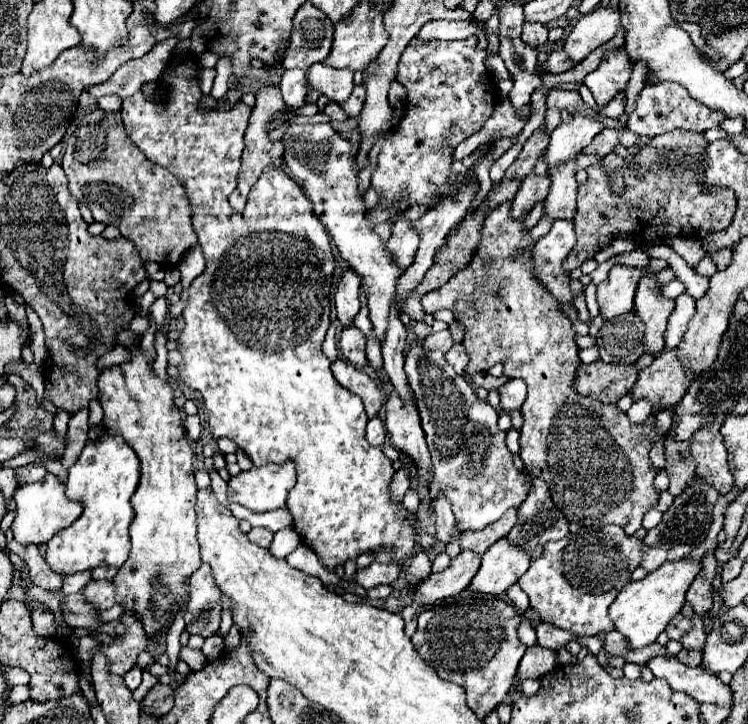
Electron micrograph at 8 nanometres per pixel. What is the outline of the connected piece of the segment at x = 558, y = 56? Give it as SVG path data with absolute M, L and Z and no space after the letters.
M558 47L550 53L548 61L544 63L544 67L550 71L550 73L564 73L564 71L570 71L574 67L574 61L564 53L564 47Z

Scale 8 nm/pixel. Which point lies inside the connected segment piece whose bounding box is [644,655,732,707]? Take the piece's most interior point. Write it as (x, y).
(703, 686)

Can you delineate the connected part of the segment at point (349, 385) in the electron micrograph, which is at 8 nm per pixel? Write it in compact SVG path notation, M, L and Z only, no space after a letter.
M336 359L332 363L332 373L342 387L346 387L348 391L352 391L354 395L358 395L364 401L364 409L370 419L378 415L380 407L384 405L386 395L378 389L376 381L370 375L366 375L362 369L358 369L356 365L342 361L342 359Z

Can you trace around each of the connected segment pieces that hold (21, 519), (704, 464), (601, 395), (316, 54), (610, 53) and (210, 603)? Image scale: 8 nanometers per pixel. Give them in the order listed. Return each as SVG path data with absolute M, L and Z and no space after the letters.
M48 473L44 479L36 483L26 483L24 487L18 487L14 493L14 501L16 501L16 517L12 523L12 531L14 539L22 545L48 543L54 533L68 527L74 519L82 515L82 503L66 499L64 481L60 481L52 473Z
M716 415L712 423L698 429L692 437L690 453L696 459L696 473L712 483L722 495L726 495L732 487L732 475L728 471L726 449L722 445L720 425L726 415Z
M594 361L592 365L578 367L576 391L580 395L596 397L604 403L616 403L628 389L634 387L638 379L638 369L634 365L606 365L604 361Z
M310 1L302 3L294 15L294 31L290 37L290 47L284 55L284 69L308 71L314 63L324 61L330 55L334 35L334 23L330 17L316 9Z
M620 45L608 49L602 55L598 69L584 79L584 85L592 91L598 107L604 107L608 101L614 99L618 91L626 87L630 75L632 75L632 65L624 45Z
M202 563L190 577L190 605L186 611L186 629L202 637L218 633L222 591L212 579L208 563Z

